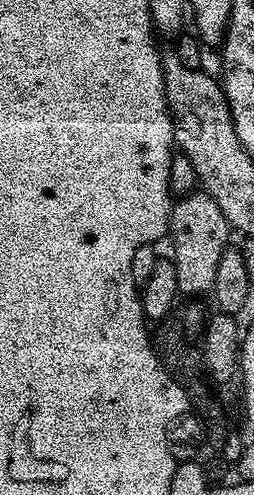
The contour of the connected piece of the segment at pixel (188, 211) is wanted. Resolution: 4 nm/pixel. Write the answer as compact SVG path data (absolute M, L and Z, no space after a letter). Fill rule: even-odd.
M192 190L180 195L171 205L171 218L169 221L169 240L171 236L171 248L175 269L177 270L177 286L180 293L186 296L203 296L212 291L217 278L217 265L221 262L221 254L229 247L230 236L233 236L233 229L227 223L225 214L221 214L221 206L213 202L213 198L208 192L202 190Z

